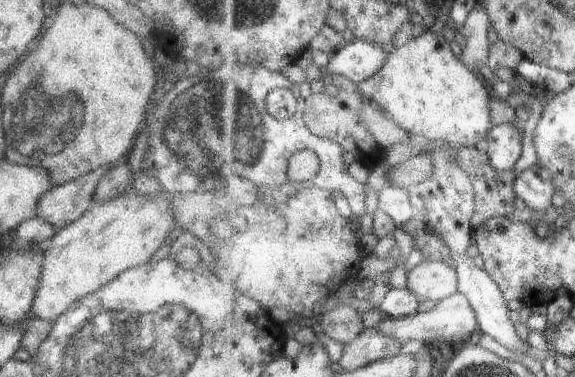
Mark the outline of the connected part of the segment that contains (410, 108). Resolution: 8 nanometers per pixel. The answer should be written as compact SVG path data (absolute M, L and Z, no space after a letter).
M427 32L404 47L395 48L382 72L361 85L361 93L375 107L387 112L387 116L391 114L404 133L425 135L433 141L457 143L462 147L486 145L494 130L493 98L487 90L487 82L463 59L457 58L451 46L451 42L445 40L441 33Z

